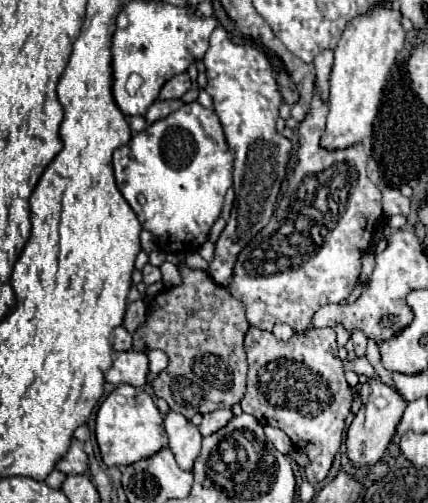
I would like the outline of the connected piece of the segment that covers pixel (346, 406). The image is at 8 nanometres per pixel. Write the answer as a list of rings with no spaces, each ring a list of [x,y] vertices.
[[[249,327],[245,335],[245,353],[249,363],[247,393],[241,401],[245,413],[251,413],[259,421],[283,429],[295,447],[309,455],[309,467],[305,469],[309,483],[319,483],[327,477],[333,457],[343,441],[345,417],[351,411],[351,393],[343,375],[343,367],[353,369],[357,375],[377,377],[371,363],[365,361],[341,361],[337,357],[335,331],[331,327],[309,329],[303,335],[293,335],[287,341],[275,339],[271,331]]]

